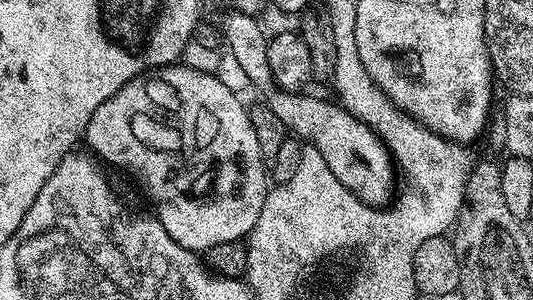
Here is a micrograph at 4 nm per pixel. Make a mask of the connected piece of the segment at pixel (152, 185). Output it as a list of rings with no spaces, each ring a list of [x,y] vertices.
[[[181,65],[164,66],[141,74],[137,78],[132,78],[127,84],[123,84],[123,88],[119,92],[115,92],[115,96],[103,100],[103,104],[99,104],[99,108],[95,108],[95,116],[91,116],[85,129],[84,141],[89,142],[88,149],[102,163],[110,162],[111,165],[126,170],[145,189],[146,196],[153,201],[154,208],[152,207],[152,209],[155,211],[156,218],[163,224],[163,228],[167,228],[171,240],[175,240],[188,250],[204,252],[210,250],[215,244],[227,244],[227,240],[242,240],[252,232],[255,220],[265,203],[267,167],[261,159],[259,140],[255,140],[255,128],[251,128],[246,103],[240,102],[239,94],[227,88],[223,81],[217,78],[216,73],[209,71],[208,74],[205,70],[196,70],[193,66]]]

